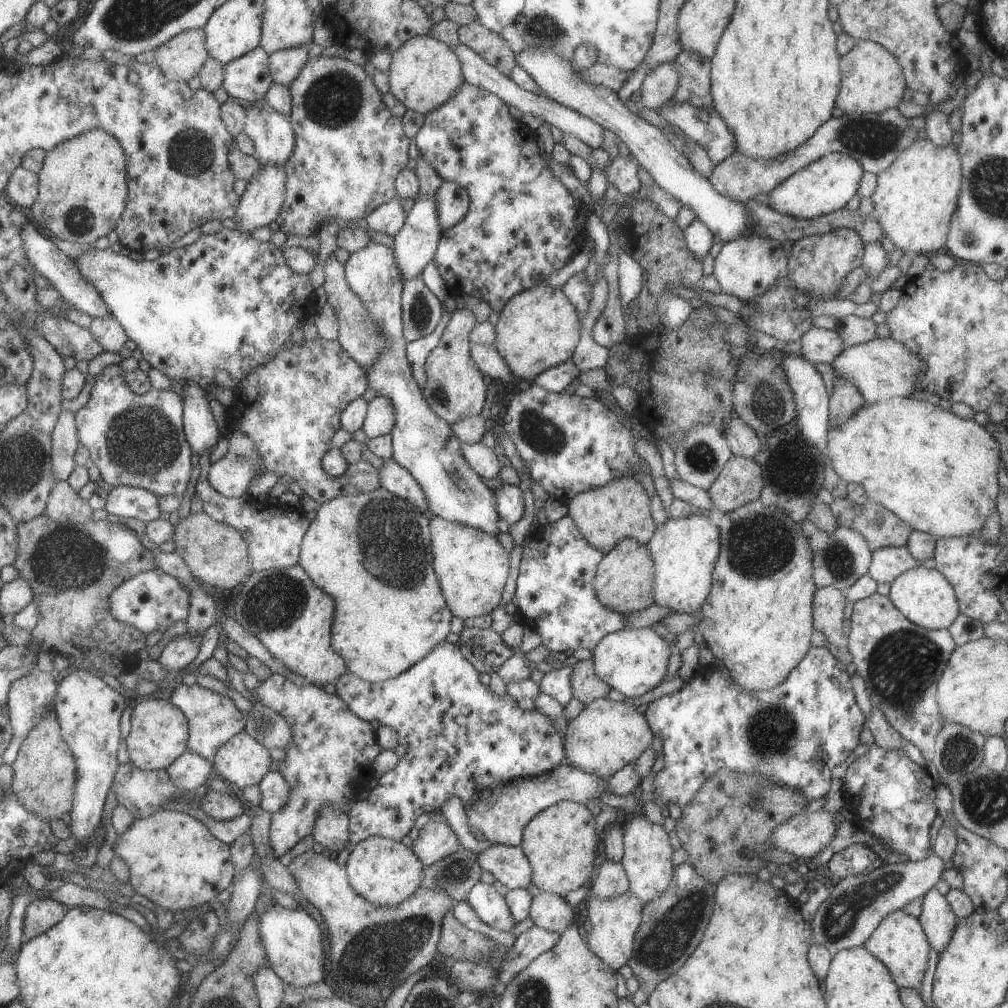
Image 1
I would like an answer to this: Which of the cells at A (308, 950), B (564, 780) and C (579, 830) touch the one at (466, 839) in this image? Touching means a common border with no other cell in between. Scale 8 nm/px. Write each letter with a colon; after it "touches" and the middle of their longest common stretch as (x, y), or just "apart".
A: apart
B: touches (467, 821)
C: apart

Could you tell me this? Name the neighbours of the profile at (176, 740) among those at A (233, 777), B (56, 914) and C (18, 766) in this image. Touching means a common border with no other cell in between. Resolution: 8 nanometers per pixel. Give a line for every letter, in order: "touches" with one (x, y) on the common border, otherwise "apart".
A: apart
B: apart
C: apart

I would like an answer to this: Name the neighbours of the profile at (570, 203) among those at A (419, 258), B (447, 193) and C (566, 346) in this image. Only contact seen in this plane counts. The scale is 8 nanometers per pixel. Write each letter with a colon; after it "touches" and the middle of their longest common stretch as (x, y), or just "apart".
A: touches (436, 246)
B: touches (467, 201)
C: touches (517, 292)

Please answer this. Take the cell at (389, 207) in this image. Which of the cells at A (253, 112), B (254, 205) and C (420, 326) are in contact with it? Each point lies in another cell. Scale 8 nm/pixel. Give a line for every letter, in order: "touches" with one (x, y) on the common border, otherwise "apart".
A: apart
B: apart
C: apart

